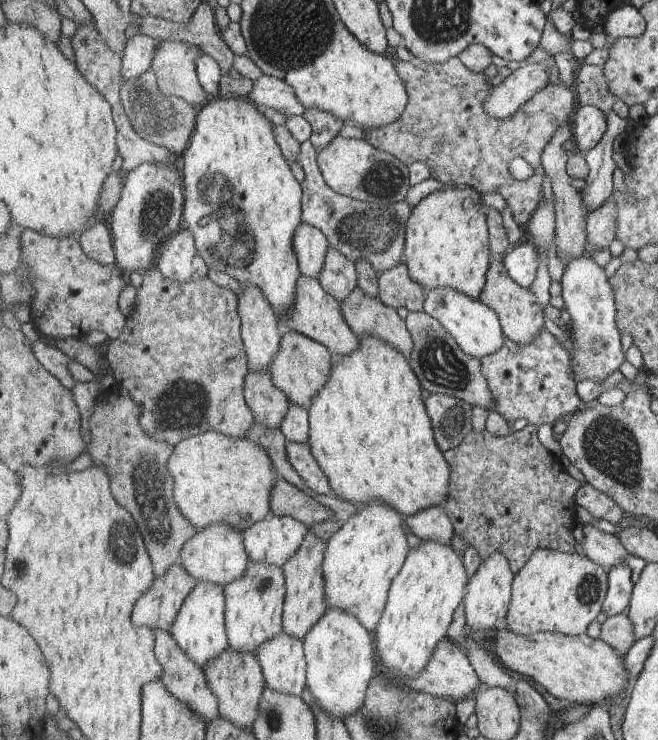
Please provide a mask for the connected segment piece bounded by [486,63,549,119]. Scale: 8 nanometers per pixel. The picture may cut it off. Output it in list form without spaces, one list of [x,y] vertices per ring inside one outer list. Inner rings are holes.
[[[525,63],[500,85],[493,88],[486,102],[486,109],[489,114],[499,119],[508,119],[548,84],[547,64]]]

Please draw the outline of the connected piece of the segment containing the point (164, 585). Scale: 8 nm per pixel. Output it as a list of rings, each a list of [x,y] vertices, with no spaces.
[[[182,562],[169,567],[148,591],[136,602],[133,622],[137,626],[147,624],[153,631],[157,629],[172,630],[185,599],[196,587],[198,580]]]

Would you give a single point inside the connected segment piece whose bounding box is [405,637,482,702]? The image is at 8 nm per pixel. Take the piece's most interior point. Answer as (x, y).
(450, 673)

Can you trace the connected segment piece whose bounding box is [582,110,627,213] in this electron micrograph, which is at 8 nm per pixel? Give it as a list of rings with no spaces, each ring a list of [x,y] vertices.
[[[617,112],[606,114],[608,129],[601,140],[590,151],[585,153],[590,166],[589,176],[586,178],[588,186],[583,189],[582,197],[588,206],[588,213],[599,208],[607,199],[614,195],[613,174],[615,174],[615,160],[613,160],[613,142],[619,134],[627,130],[627,120],[621,118]]]

